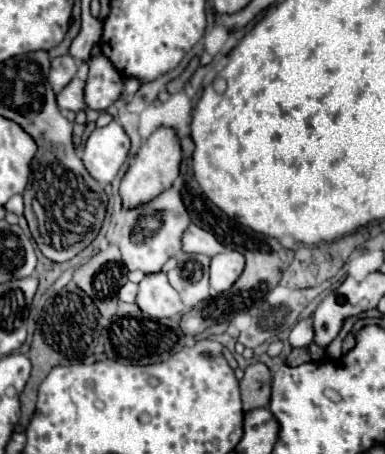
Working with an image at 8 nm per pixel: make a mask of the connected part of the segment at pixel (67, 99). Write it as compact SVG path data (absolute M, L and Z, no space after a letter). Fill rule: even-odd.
M81 62L73 80L57 94L57 106L61 110L73 110L73 112L85 108L85 102L83 102L85 82L87 82L87 62Z

